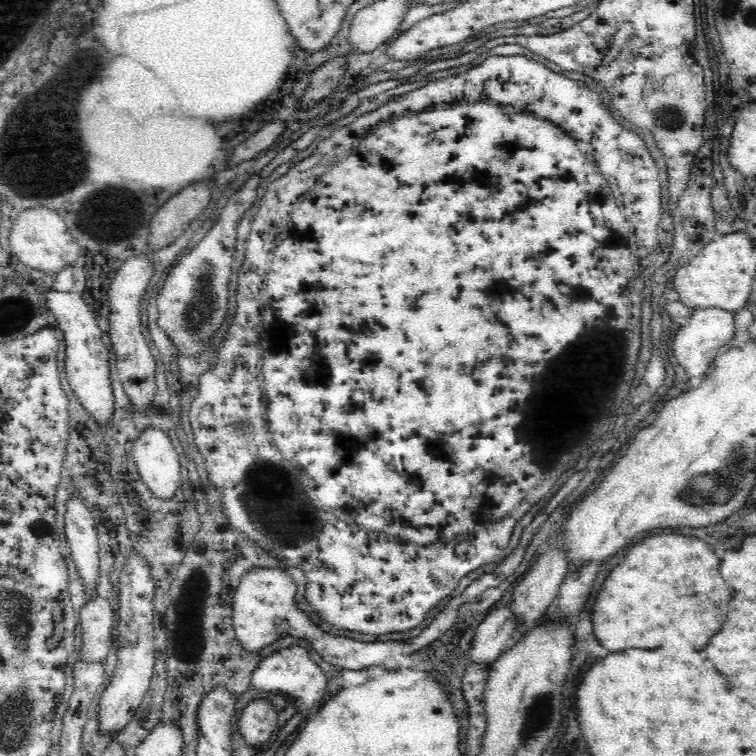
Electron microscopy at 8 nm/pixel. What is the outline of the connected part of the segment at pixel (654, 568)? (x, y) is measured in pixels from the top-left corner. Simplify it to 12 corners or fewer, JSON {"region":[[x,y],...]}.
{"region":[[652,536],[610,572],[591,619],[608,652],[702,650],[728,614],[720,560]]}

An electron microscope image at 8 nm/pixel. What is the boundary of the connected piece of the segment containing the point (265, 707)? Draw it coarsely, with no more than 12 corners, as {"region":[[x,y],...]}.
{"region":[[253,699],[236,728],[248,745],[266,749],[277,727],[268,699]]}

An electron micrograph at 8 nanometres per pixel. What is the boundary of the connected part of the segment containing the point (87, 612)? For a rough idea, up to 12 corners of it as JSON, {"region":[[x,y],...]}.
{"region":[[96,594],[79,612],[80,659],[105,662],[114,612]]}

